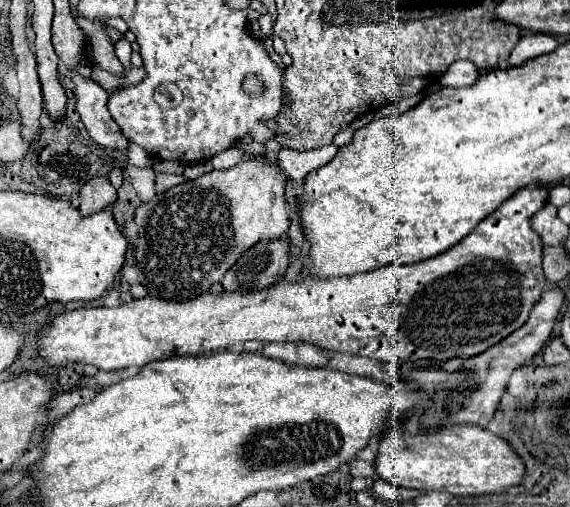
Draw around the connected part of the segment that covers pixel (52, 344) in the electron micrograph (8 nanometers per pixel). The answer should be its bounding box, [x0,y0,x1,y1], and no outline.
[38,186,548,370]

